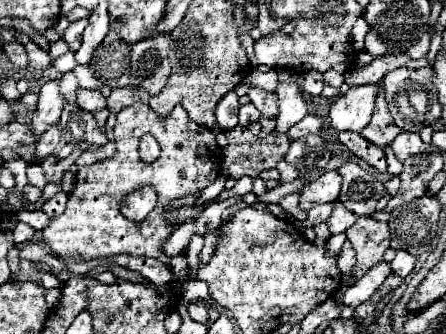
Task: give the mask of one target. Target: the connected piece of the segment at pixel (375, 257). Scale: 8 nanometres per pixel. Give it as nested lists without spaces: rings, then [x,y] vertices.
[[[358,217],[354,227],[350,227],[346,235],[356,251],[356,265],[354,265],[356,277],[362,277],[370,267],[380,263],[384,251],[390,247],[388,225],[374,221],[372,217]]]

